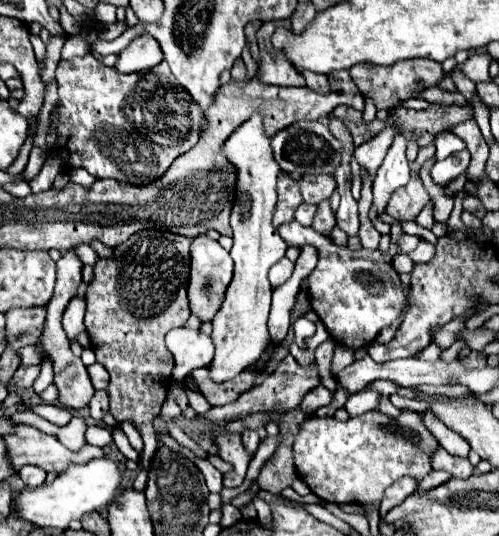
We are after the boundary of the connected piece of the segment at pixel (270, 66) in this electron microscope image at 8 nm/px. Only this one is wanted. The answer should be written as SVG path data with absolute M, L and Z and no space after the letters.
M291 18L285 20L271 20L263 22L263 26L257 32L259 48L261 48L261 80L265 84L275 84L275 86L305 86L303 76L293 68L293 64L283 56L283 54L273 54L273 44L271 44L271 34L277 28L287 28L291 30Z

